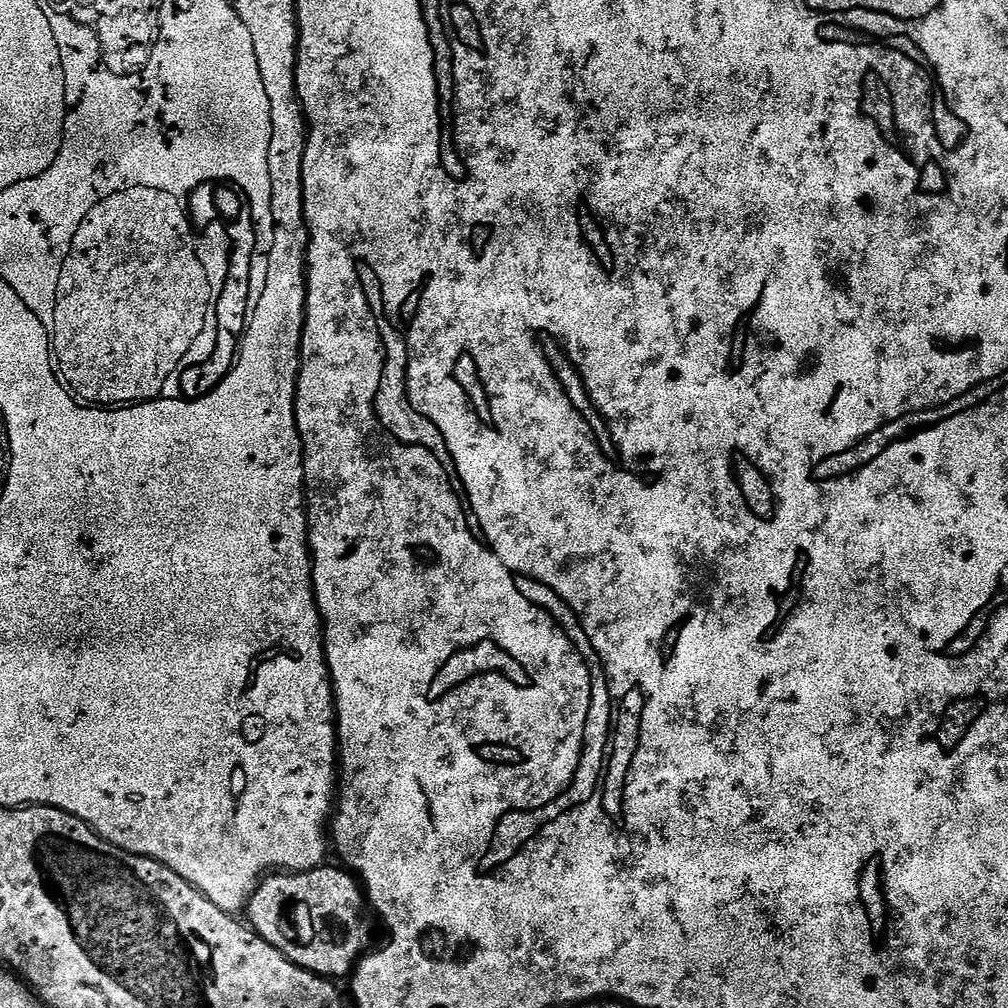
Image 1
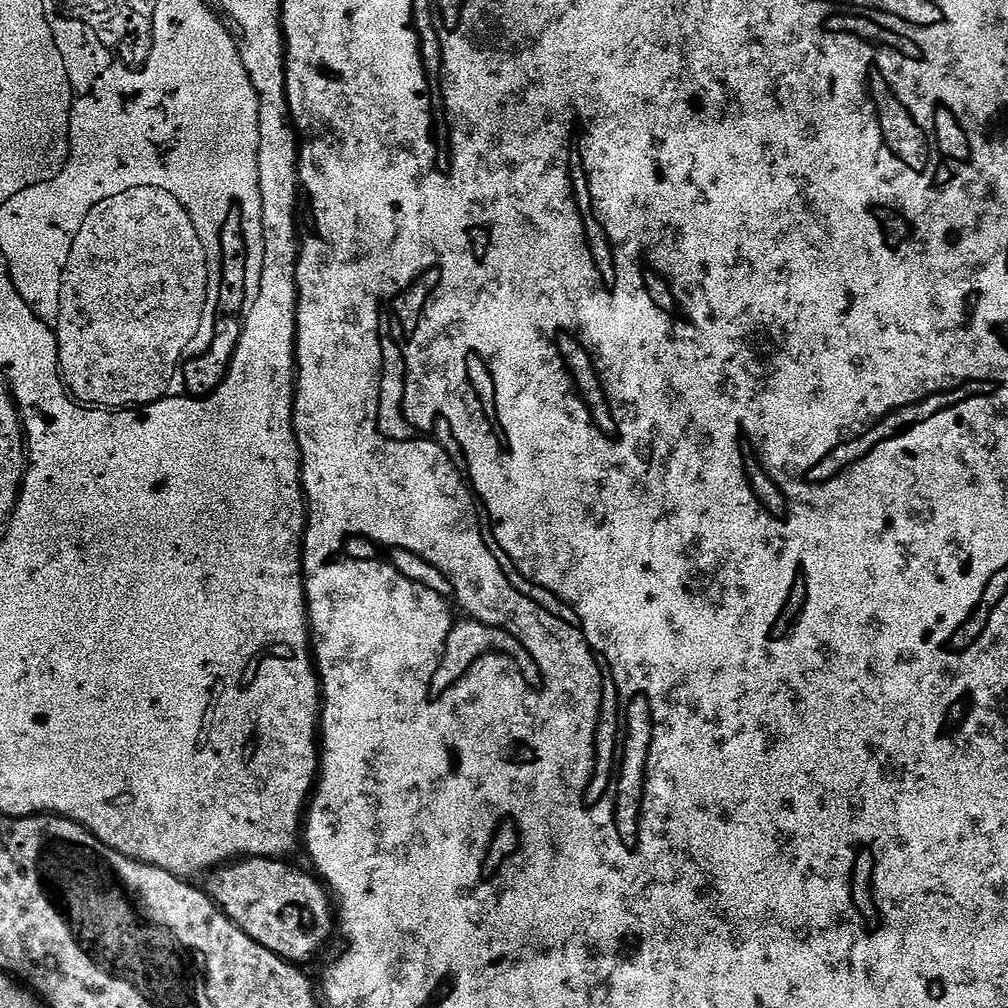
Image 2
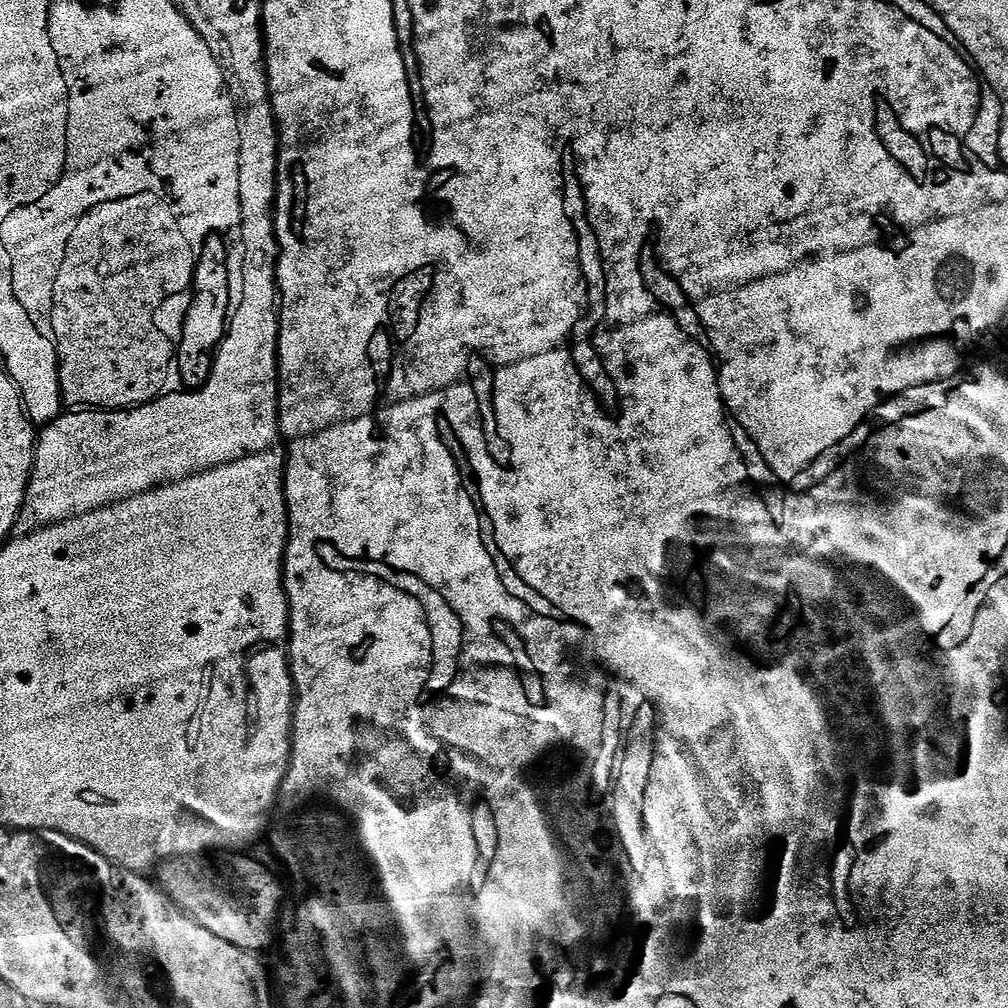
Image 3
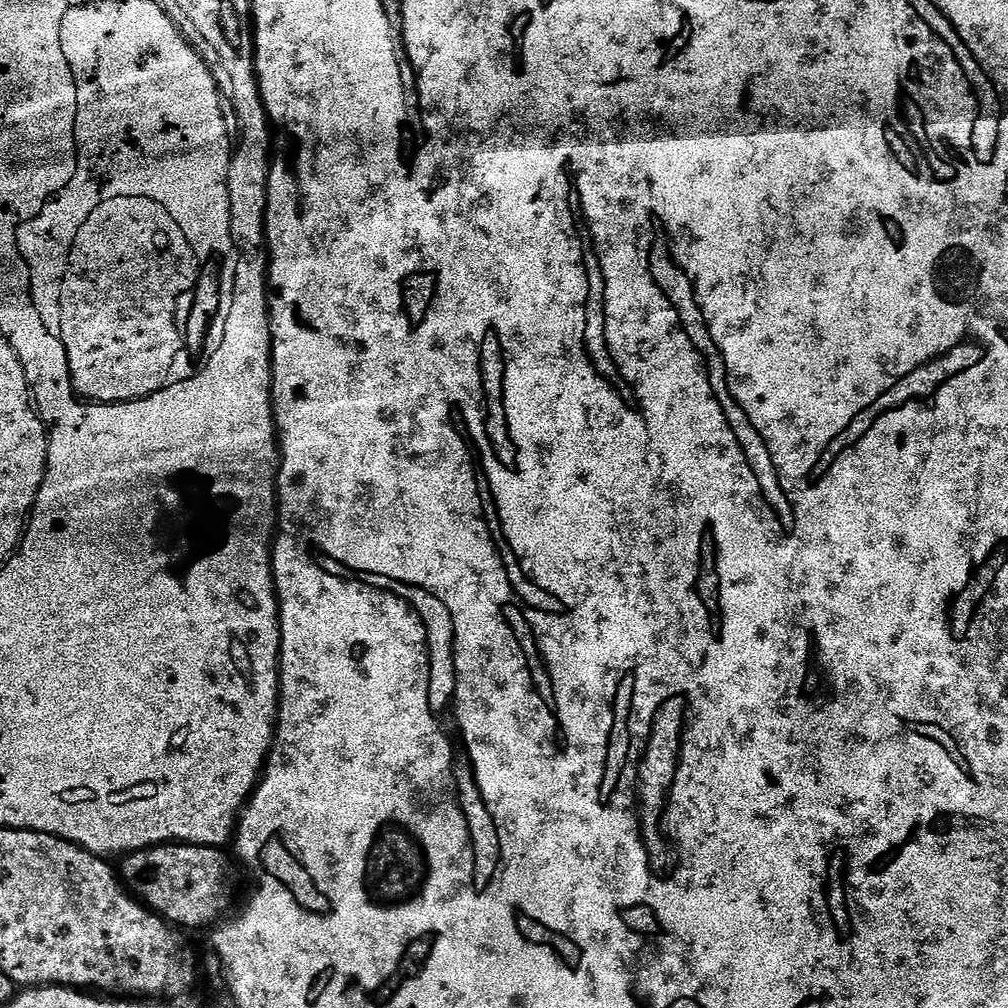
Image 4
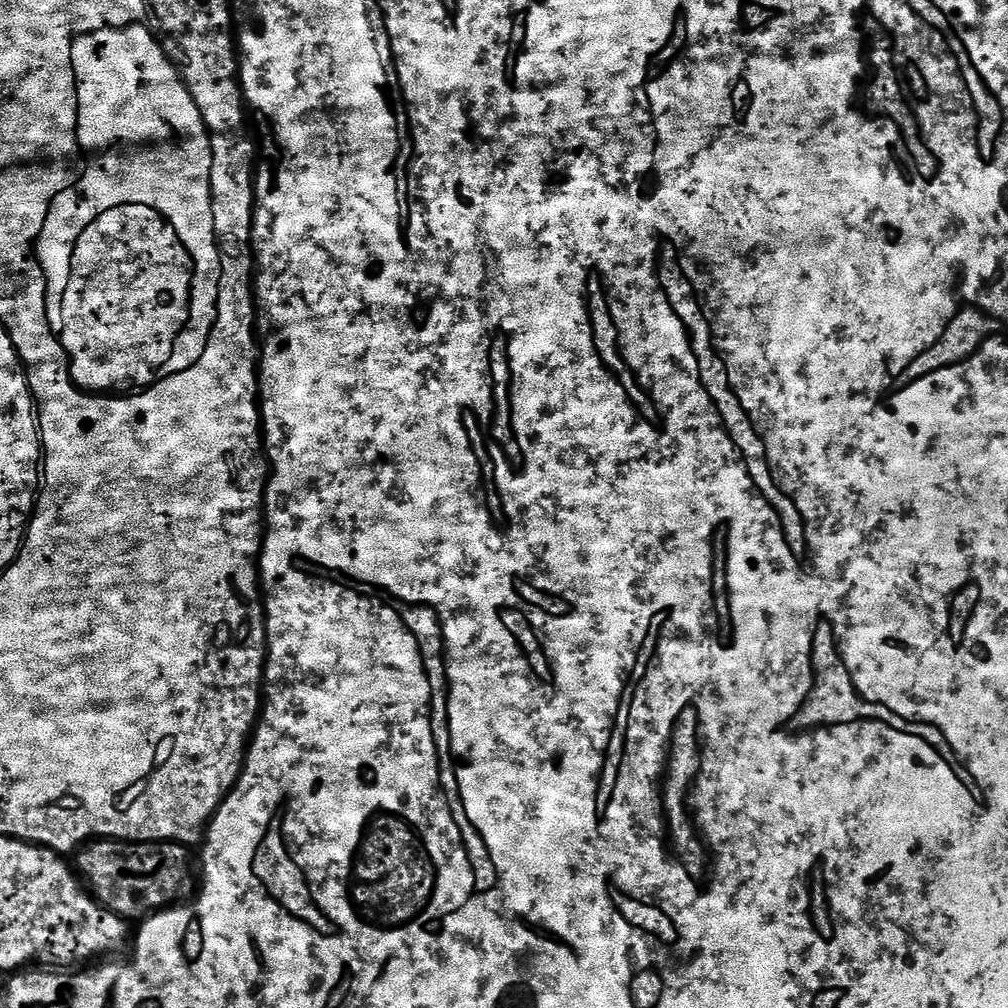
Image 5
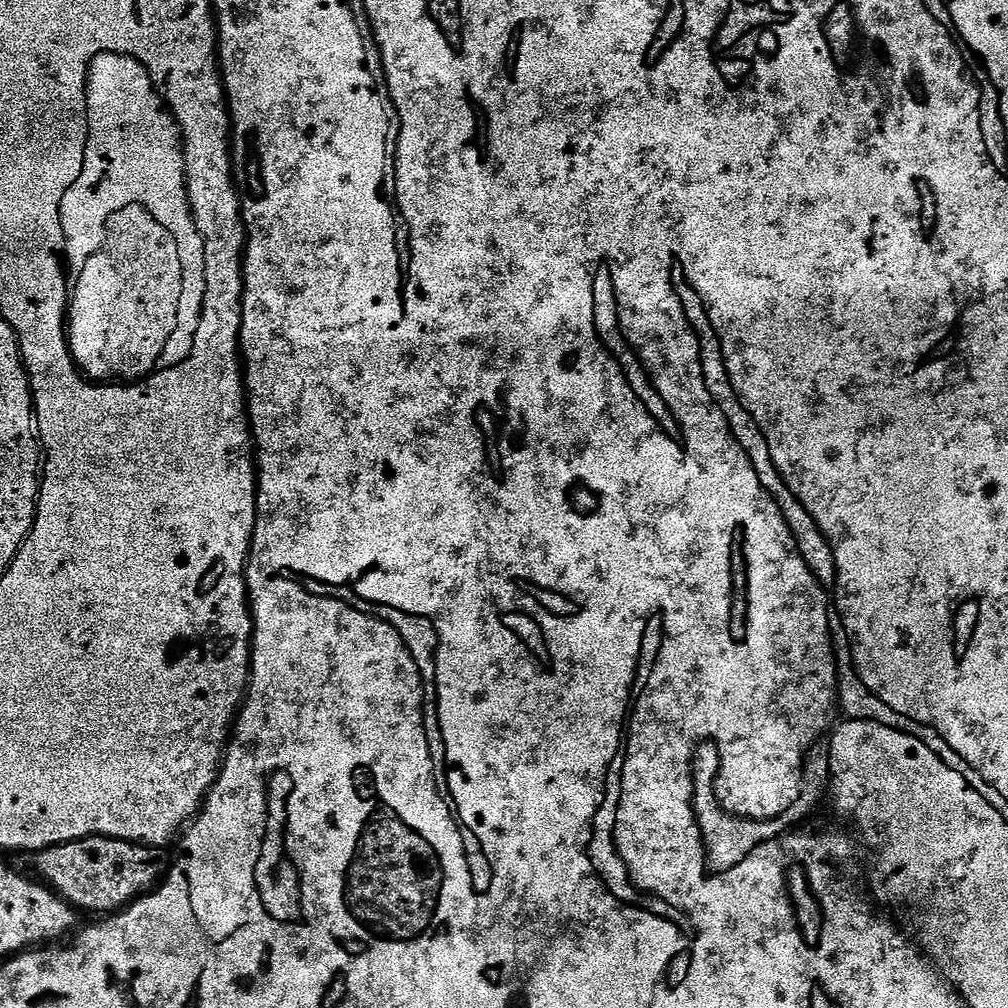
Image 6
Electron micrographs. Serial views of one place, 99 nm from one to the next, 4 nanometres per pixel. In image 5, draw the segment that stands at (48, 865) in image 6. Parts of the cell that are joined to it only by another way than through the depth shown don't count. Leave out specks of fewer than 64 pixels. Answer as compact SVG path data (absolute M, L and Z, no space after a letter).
M97 838L75 853L74 868L100 905L124 920L140 922L149 914L161 908L171 908L193 895L194 860L188 857L188 852L185 845L175 842L125 842Z

